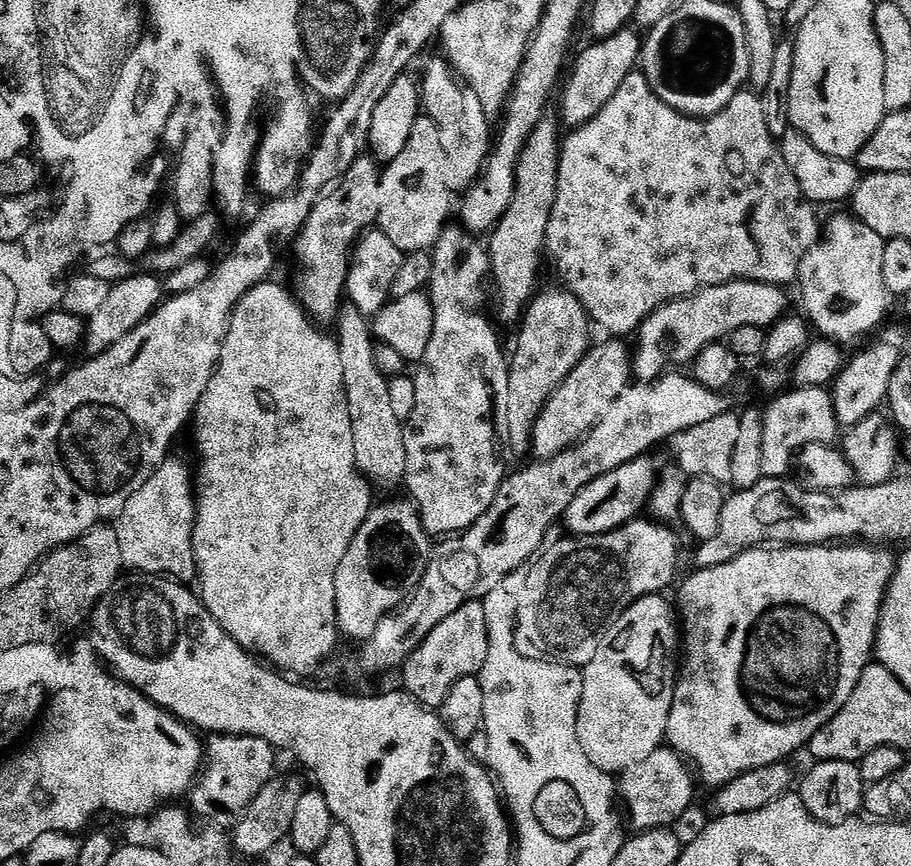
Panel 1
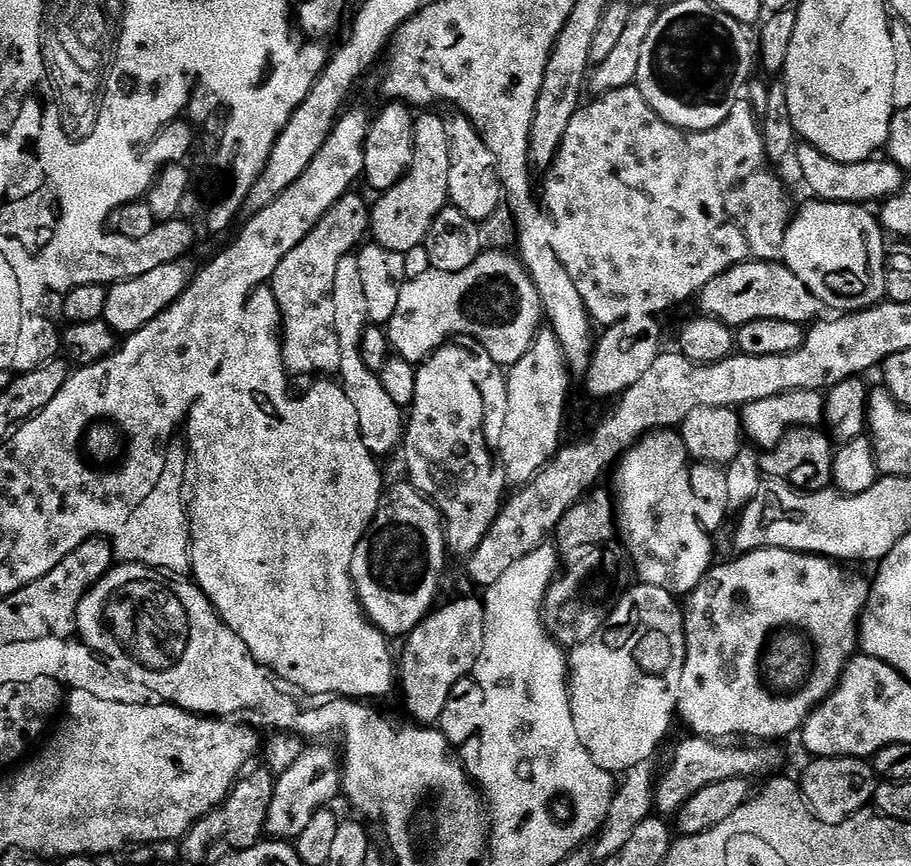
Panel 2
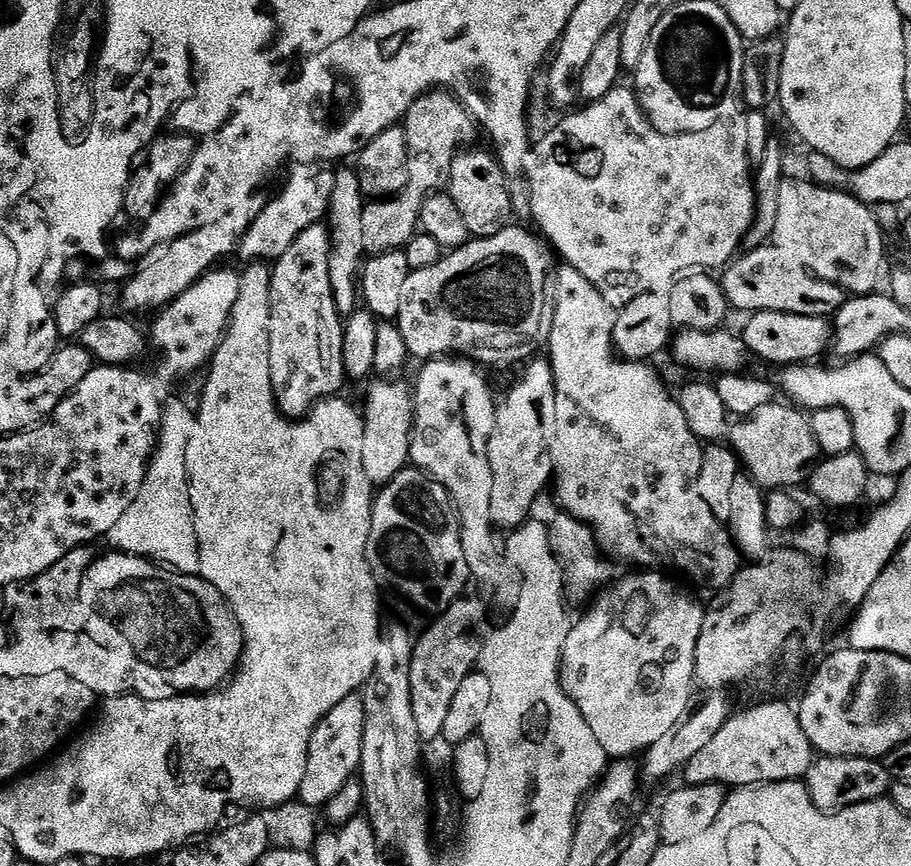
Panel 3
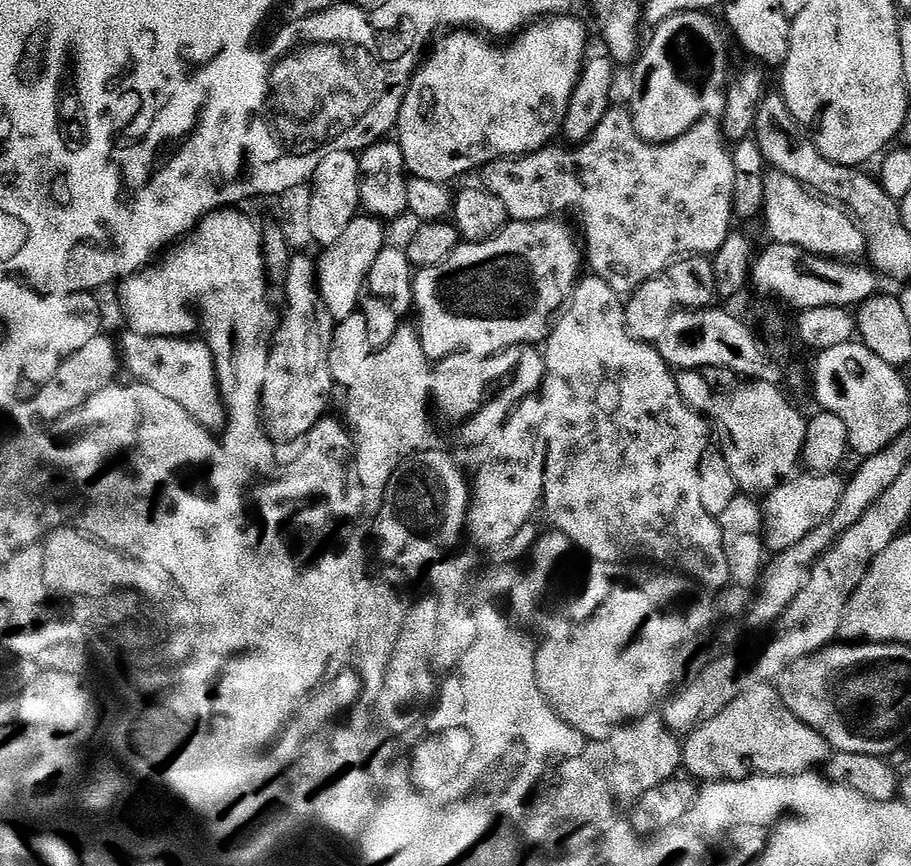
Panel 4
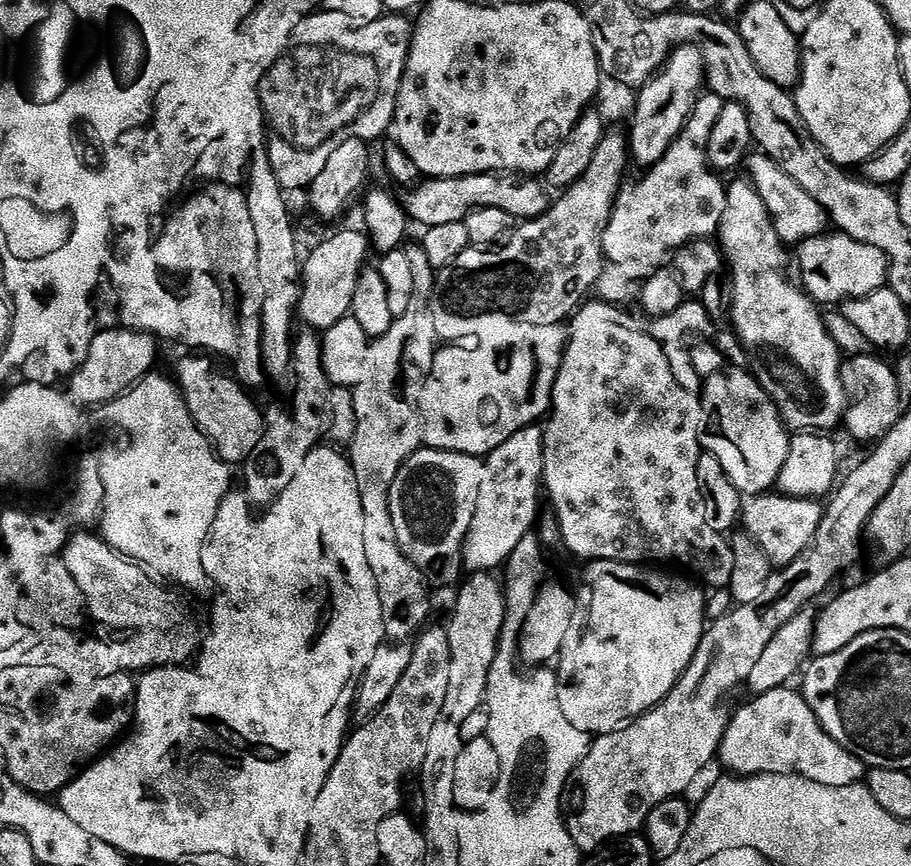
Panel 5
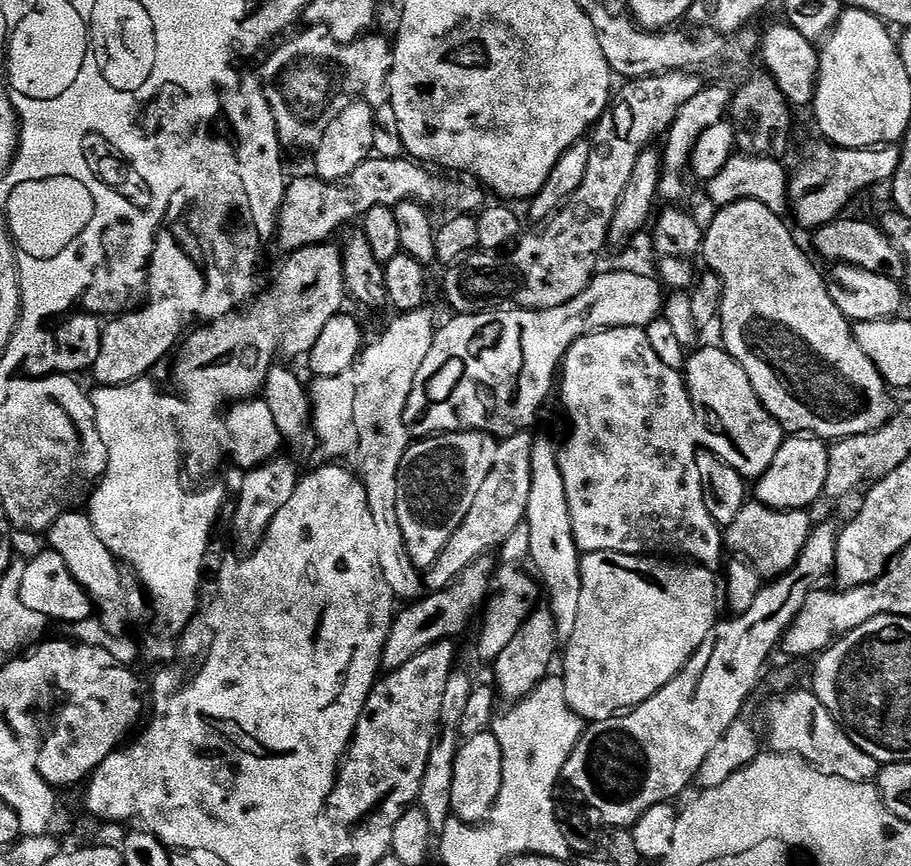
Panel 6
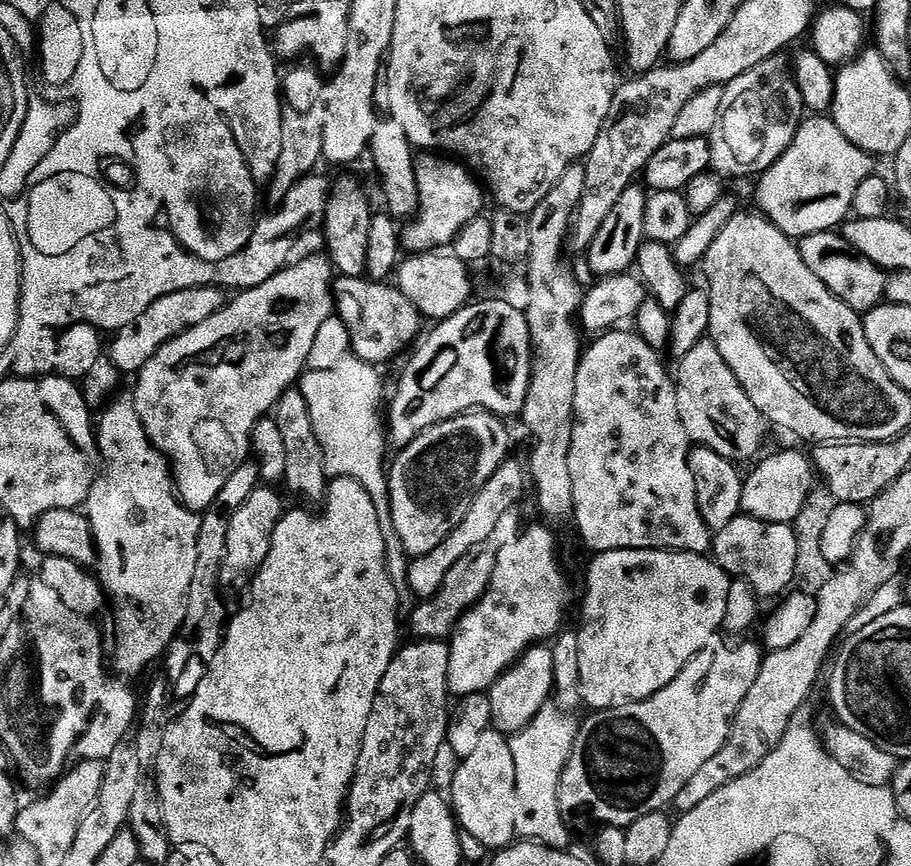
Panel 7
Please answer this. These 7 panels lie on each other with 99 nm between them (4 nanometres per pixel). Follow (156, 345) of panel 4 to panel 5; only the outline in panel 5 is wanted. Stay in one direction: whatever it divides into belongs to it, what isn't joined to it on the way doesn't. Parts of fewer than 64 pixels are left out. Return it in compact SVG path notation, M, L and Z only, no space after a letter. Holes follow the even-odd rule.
M188 355L192 356L182 357L174 371L174 379L180 386L186 406L200 431L208 437L216 455L229 466L243 465L252 457L264 433L264 412L248 397L251 396L249 389L239 380L227 371L215 372L207 355Z

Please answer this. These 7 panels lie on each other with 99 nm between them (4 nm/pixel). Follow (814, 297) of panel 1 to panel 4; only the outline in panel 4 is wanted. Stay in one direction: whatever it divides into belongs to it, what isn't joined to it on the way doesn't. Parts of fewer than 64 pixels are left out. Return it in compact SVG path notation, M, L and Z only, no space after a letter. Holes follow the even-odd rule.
M769 171L764 177L764 210L763 219L784 220L783 243L798 246L816 256L827 256L830 260L859 261L868 251L864 231L857 224L852 213L839 204L825 200L823 196L809 192L790 174Z

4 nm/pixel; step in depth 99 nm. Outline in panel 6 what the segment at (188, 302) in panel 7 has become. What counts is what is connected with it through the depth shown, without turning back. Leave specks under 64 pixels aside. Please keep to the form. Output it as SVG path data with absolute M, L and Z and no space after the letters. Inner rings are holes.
M164 302L156 303L160 304L152 304L149 308L137 307L135 310L129 310L109 319L103 325L100 333L98 362L94 362L94 366L90 370L91 375L96 375L95 383L97 385L118 386L119 384L129 384L140 376L149 375L153 371L151 368L172 347L175 349L181 343L185 332L184 324L180 321L182 313L179 307L169 306Z

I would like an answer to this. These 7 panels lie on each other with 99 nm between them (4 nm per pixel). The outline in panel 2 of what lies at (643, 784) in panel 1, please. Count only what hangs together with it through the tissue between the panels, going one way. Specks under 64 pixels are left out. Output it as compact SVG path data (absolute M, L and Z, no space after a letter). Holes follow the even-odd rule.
M693 735L691 739L684 740L677 746L672 761L659 773L656 781L655 807L661 813L679 813L681 806L690 802L690 798L694 798L694 794L698 794L698 790L702 790L714 782L722 782L739 776L753 778L752 776L760 776L763 772L774 771L780 764L779 750L766 748L770 746L739 748L736 745L739 743L736 742L717 742L698 735Z

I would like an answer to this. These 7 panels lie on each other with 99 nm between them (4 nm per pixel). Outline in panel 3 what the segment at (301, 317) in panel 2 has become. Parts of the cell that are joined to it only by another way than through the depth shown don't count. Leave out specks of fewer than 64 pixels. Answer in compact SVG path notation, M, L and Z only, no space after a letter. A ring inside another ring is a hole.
M323 223L310 226L306 230L302 230L302 234L298 234L298 238L294 238L294 246L290 246L290 250L286 250L286 254L282 254L282 258L278 258L271 265L272 281L268 287L268 297L270 298L270 314L268 315L268 369L270 370L270 382L272 389L276 395L276 405L280 407L280 413L288 417L290 420L300 420L303 416L307 416L309 410L321 400L326 400L337 395L336 392L343 384L346 384L344 375L344 359L342 358L342 346L344 345L344 320L338 309L338 301L332 294L330 286L330 254L332 253L332 233Z

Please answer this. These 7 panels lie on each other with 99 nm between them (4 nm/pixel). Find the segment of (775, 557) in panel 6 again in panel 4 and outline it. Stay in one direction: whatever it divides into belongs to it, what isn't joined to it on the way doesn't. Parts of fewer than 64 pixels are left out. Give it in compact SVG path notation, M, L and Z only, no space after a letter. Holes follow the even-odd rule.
M836 472L797 474L785 484L779 484L773 492L767 493L762 500L767 551L775 554L790 550L790 546L798 546L798 542L802 542L806 534L828 521L842 502L845 483L845 477L840 477Z

